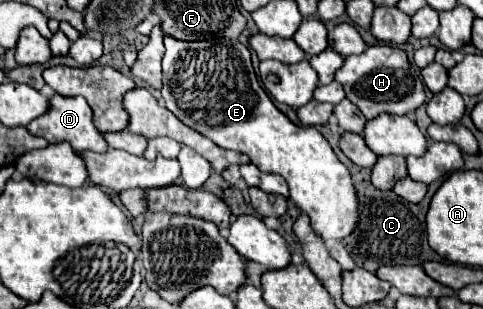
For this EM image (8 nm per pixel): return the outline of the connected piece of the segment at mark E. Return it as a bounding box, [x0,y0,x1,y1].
[162,36,358,240]

